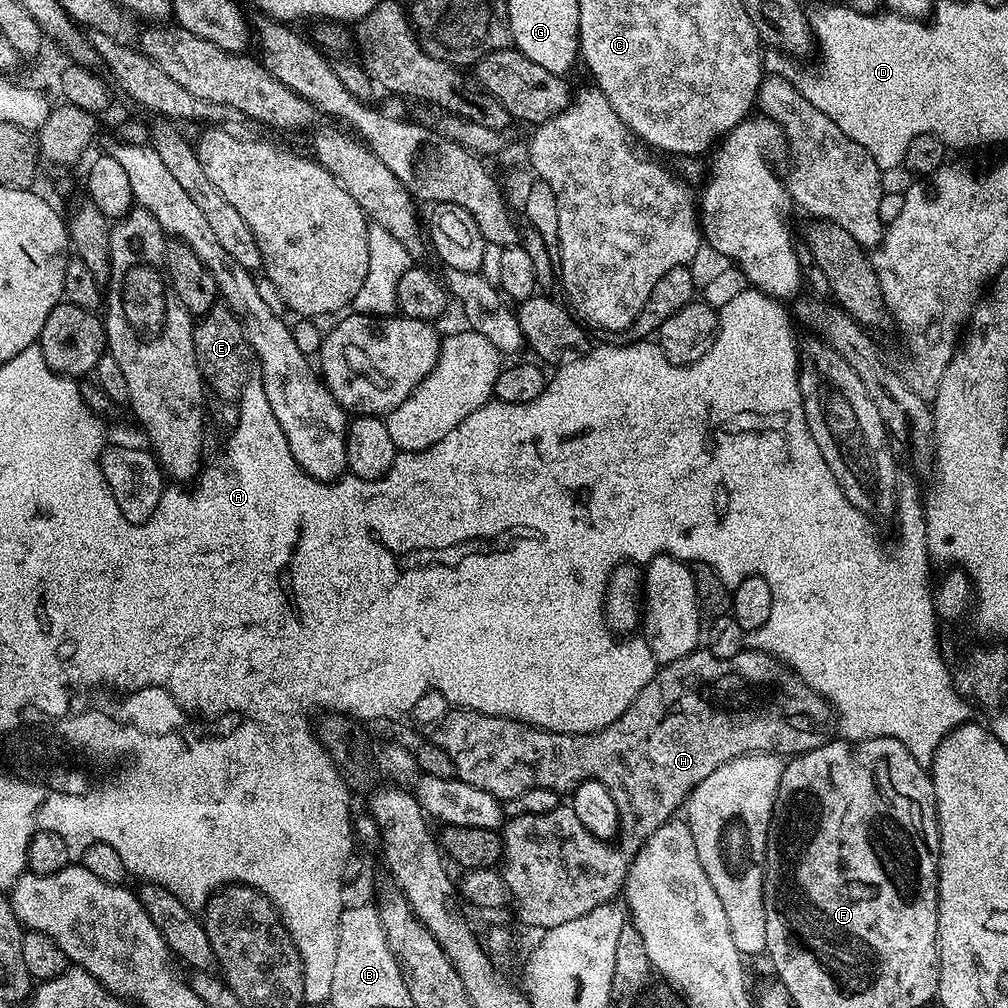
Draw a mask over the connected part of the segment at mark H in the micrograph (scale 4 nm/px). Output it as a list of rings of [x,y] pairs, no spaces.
[[[697,650],[686,654],[686,658],[678,658],[674,662],[657,667],[648,685],[638,694],[638,698],[634,698],[634,702],[628,709],[614,722],[610,722],[610,726],[606,726],[601,732],[547,732],[545,728],[535,728],[533,724],[524,724],[520,720],[511,720],[505,716],[491,716],[490,714],[475,712],[469,708],[461,708],[449,711],[448,715],[435,725],[434,742],[438,746],[442,746],[442,750],[446,750],[446,754],[450,754],[450,758],[456,760],[457,777],[469,783],[470,786],[478,787],[479,790],[489,791],[494,798],[501,802],[512,800],[518,794],[535,788],[550,788],[556,793],[568,794],[583,780],[600,780],[602,786],[606,786],[610,790],[616,803],[616,809],[620,815],[619,831],[632,828],[632,840],[640,840],[640,836],[645,836],[648,840],[650,834],[654,834],[654,830],[658,830],[666,821],[677,815],[676,807],[679,804],[681,807],[691,796],[692,791],[700,785],[702,778],[714,774],[714,770],[718,770],[718,766],[722,766],[739,756],[749,756],[752,752],[799,754],[821,748],[823,744],[828,743],[830,739],[828,727],[833,727],[833,724],[834,709],[832,704],[808,687],[787,664],[776,659],[770,653],[743,650],[732,658],[718,658],[715,652]]]

